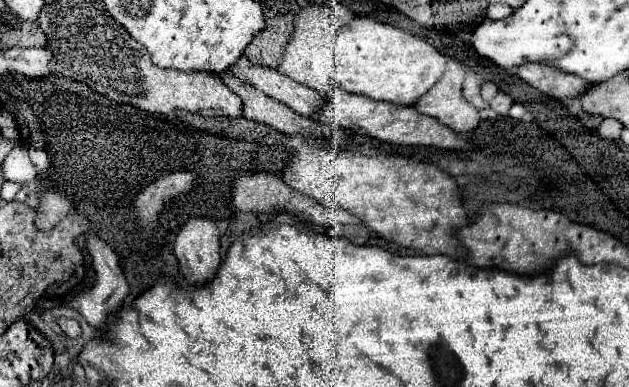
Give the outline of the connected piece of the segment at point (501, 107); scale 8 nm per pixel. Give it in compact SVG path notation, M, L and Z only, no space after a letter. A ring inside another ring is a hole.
M498 93L490 103L488 103L496 113L500 113L500 115L508 115L508 111L510 111L510 105L512 105L512 99L506 95L506 93Z

